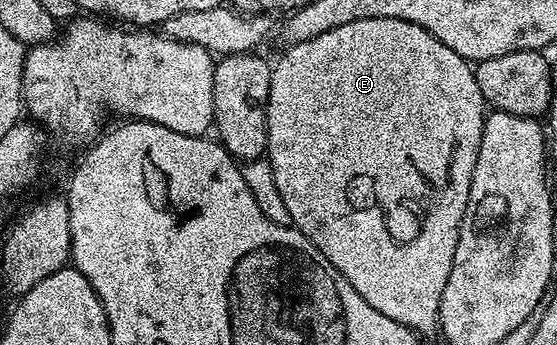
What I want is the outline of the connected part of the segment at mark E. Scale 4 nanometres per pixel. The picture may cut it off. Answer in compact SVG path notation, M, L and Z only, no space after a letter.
M358 19L358 23L345 23L342 27L334 27L334 31L326 31L326 35L318 35L318 39L306 39L306 43L298 43L294 48L288 47L285 50L285 53L272 65L270 95L268 96L268 152L266 159L270 163L270 167L274 167L274 183L282 195L282 203L286 203L286 211L290 211L292 225L299 233L306 235L306 239L310 239L310 243L314 243L314 247L318 247L318 251L322 251L322 255L326 255L330 267L334 267L334 271L338 271L338 275L342 275L342 279L346 279L346 283L350 283L350 287L354 287L354 291L358 291L358 295L362 295L362 299L366 299L366 303L370 303L370 307L374 307L374 311L382 311L382 315L386 315L386 319L394 319L394 323L402 323L409 327L424 325L430 320L433 322L440 316L442 291L446 291L446 279L450 279L450 267L454 267L454 247L458 247L458 231L462 227L462 215L466 215L466 199L470 199L470 179L474 179L474 163L478 163L478 147L482 143L486 102L482 91L478 91L475 68L464 58L459 57L457 53L450 51L450 47L446 47L446 43L438 43L438 39L434 39L434 35L430 35L426 31L422 31L422 27L418 27L414 23L406 23L402 19L390 19L389 21Z

